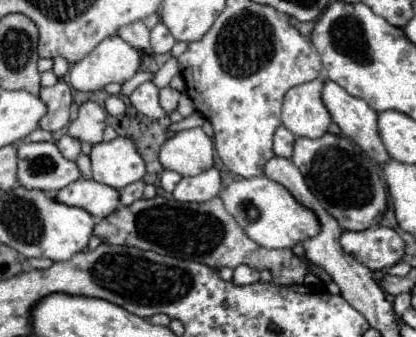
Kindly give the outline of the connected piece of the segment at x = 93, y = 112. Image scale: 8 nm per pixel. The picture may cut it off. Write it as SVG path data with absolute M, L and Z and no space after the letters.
M83 102L79 106L79 116L75 122L69 124L69 134L75 136L77 140L97 144L103 140L103 128L105 128L105 108L99 106L97 102Z

